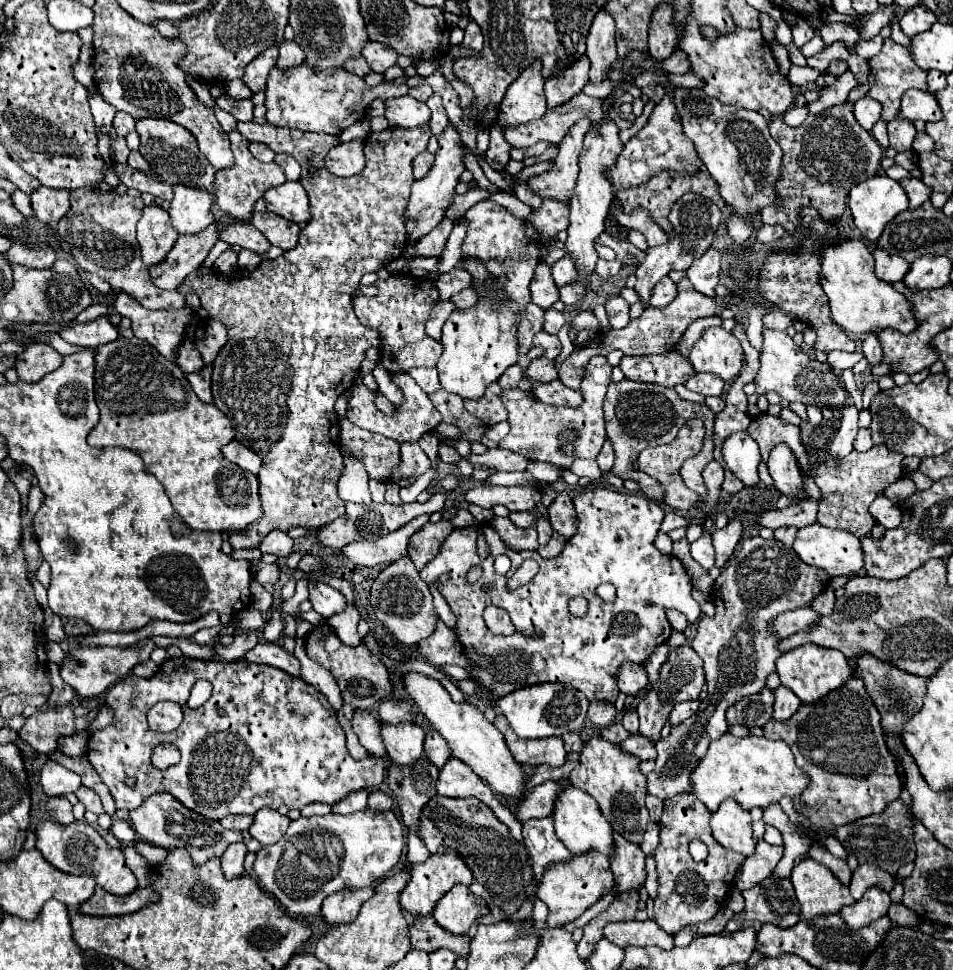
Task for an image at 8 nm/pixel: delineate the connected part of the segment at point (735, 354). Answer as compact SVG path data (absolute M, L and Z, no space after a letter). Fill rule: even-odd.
M722 326L706 328L688 354L696 372L712 372L724 382L734 382L744 366L742 344Z

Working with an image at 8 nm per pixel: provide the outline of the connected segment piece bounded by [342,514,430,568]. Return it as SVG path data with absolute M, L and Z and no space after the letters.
M422 514L418 518L414 518L412 522L408 522L406 526L402 526L400 530L378 538L376 542L354 542L342 548L342 554L356 566L366 566L366 568L374 568L374 566L386 566L388 562L394 562L396 558L404 556L402 552L406 552L408 540L414 532L418 532L418 528L422 528L428 522L428 514Z

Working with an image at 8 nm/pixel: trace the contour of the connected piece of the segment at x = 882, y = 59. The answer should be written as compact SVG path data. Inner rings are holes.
M890 38L884 40L882 52L870 60L870 68L872 68L872 72L876 74L876 80L874 80L874 86L870 88L868 96L870 96L870 98L876 98L876 100L884 106L882 118L884 118L886 122L890 122L892 118L896 118L896 116L900 114L900 98L902 98L902 94L904 94L906 90L910 90L910 88L928 90L928 86L926 86L926 74L924 74L924 70L920 70L920 68L912 62L912 58L910 58L910 54L908 54L908 48L906 48L906 46L900 46L900 44L896 44L896 42L892 42Z

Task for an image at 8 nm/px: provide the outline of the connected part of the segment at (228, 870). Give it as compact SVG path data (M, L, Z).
M244 842L230 844L224 854L222 854L222 872L228 880L242 876L244 874L244 856L246 856L246 846Z

